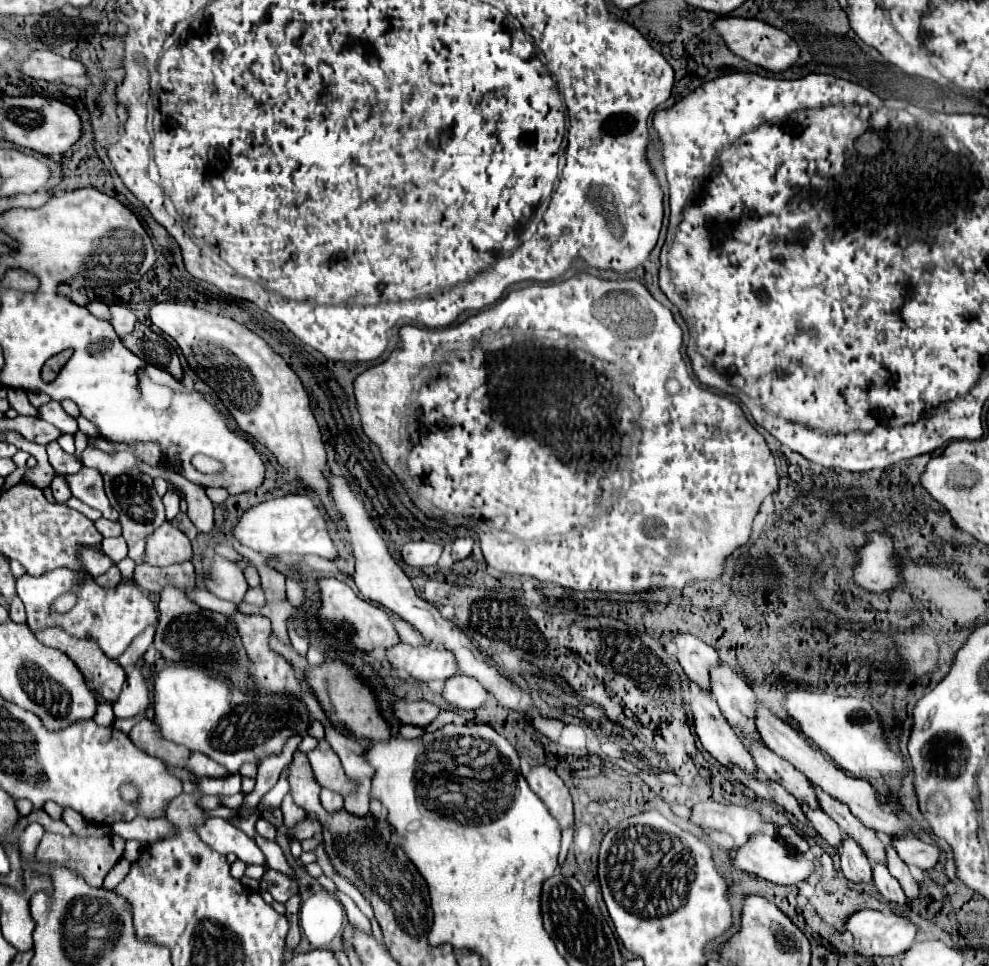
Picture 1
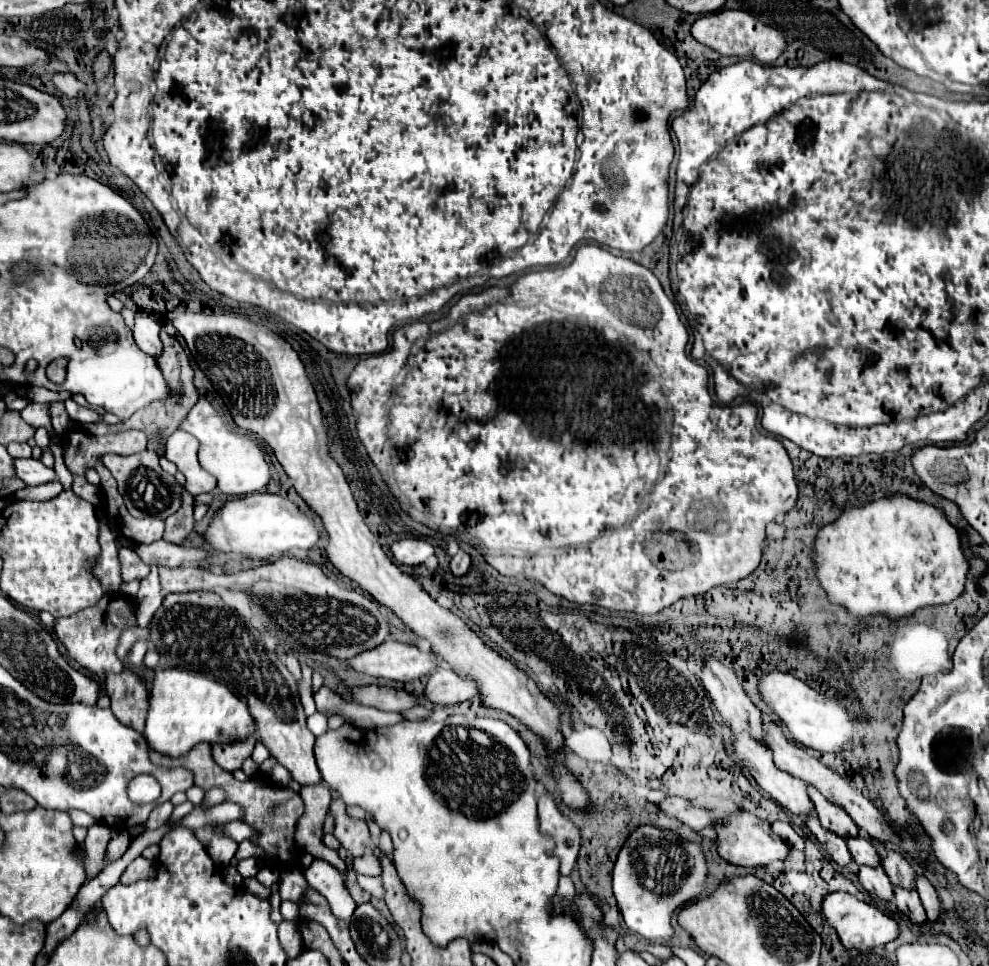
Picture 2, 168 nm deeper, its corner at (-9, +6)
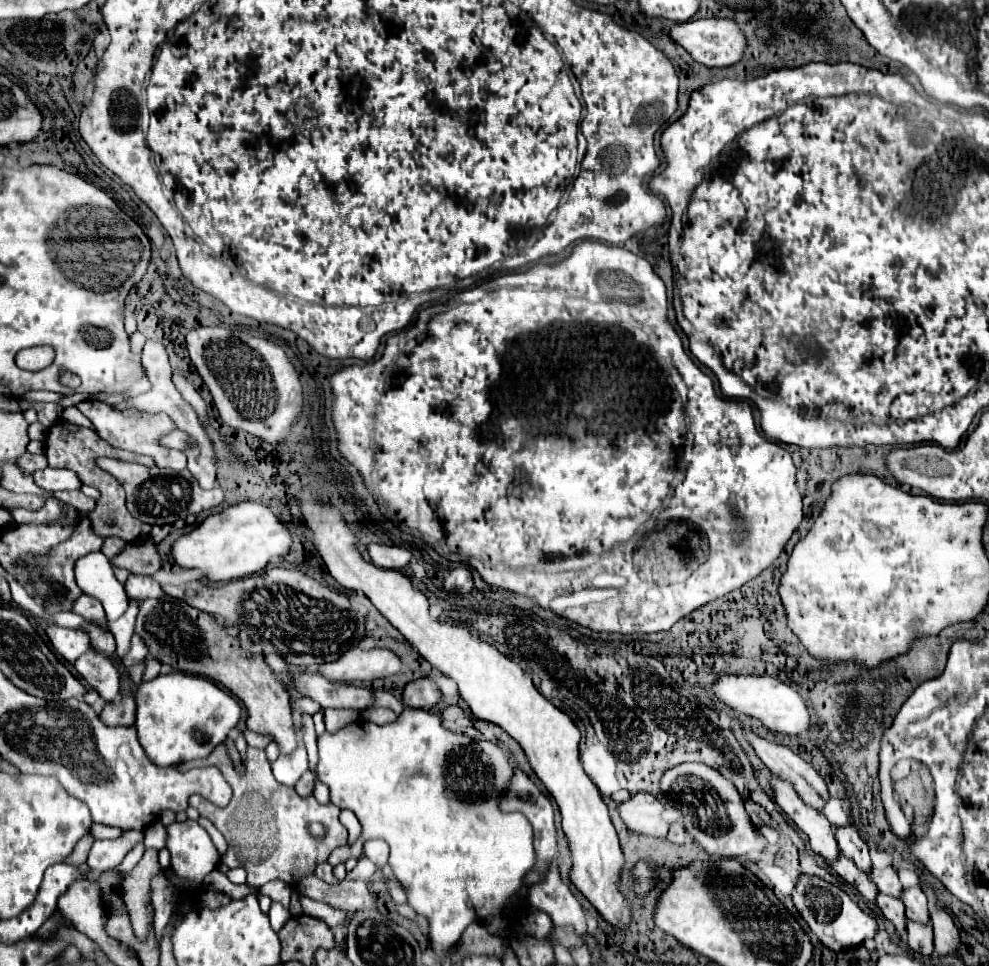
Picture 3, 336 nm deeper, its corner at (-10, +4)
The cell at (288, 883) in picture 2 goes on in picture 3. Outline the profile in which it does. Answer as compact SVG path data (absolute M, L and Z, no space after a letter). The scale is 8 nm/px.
M298 895L298 901L302 905L302 913L304 915L310 915L310 917L316 917L316 919L322 919L324 923L328 923L328 927L334 927L338 925L338 921L342 921L346 917L344 911L338 911L326 903L320 903L320 901L314 901L314 899L308 899L304 895Z

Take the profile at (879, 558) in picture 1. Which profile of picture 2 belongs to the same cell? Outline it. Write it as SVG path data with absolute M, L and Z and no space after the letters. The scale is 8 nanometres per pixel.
M901 493L885 495L865 505L845 505L841 517L817 533L813 541L811 561L819 585L825 589L829 603L843 607L859 619L869 615L885 615L889 621L911 617L921 607L953 603L965 589L969 561L961 549L959 529L953 527L939 507L911 499Z

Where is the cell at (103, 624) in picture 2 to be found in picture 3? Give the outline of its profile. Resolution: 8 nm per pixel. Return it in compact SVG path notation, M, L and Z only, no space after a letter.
M88 649L74 661L76 671L84 677L84 681L94 687L104 701L114 701L118 697L118 671L112 659L96 649Z

